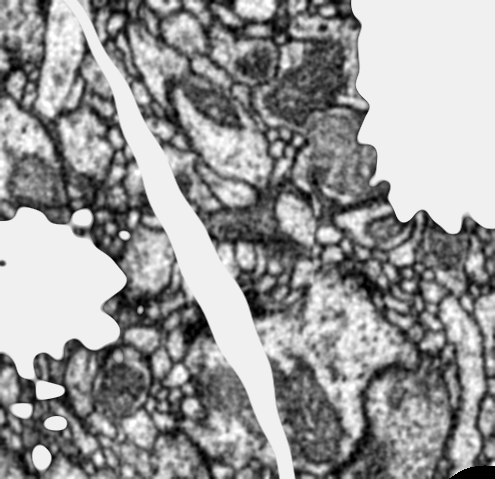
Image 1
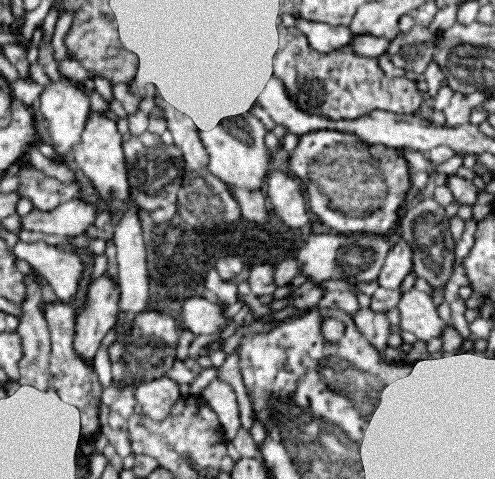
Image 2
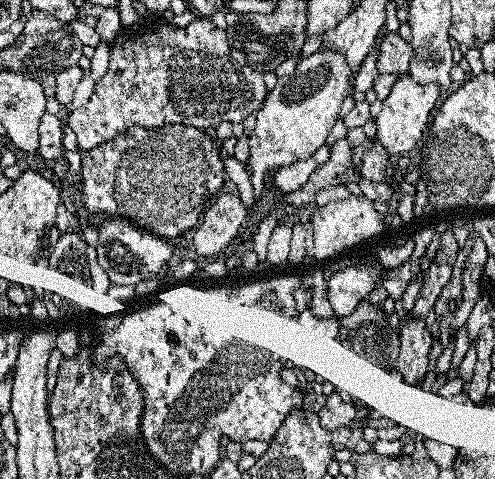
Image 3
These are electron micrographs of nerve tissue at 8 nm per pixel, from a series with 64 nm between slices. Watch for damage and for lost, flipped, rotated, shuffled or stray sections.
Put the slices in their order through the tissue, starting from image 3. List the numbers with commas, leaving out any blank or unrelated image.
3, 1, 2

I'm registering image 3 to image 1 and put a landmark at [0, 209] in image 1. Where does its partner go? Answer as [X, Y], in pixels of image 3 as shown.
[494, 196]

